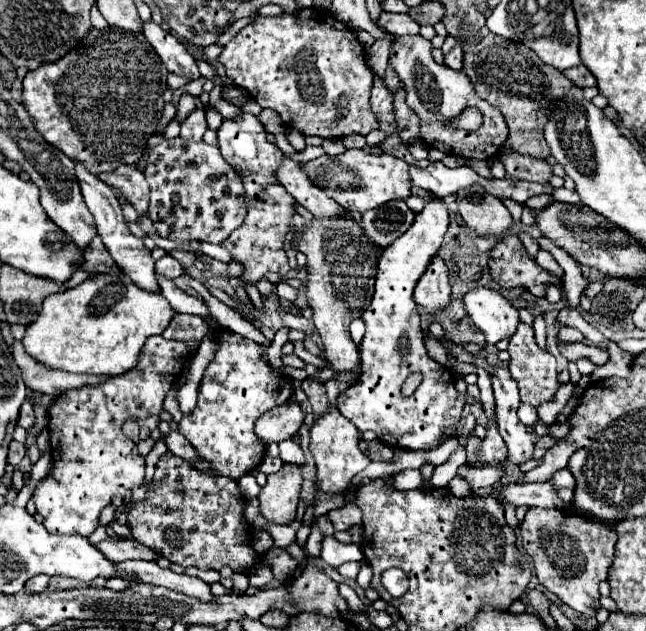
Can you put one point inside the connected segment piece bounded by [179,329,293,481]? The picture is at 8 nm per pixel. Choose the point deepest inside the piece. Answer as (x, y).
(237, 387)

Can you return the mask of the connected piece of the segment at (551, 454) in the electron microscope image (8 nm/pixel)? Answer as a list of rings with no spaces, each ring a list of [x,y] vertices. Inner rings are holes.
[[[563,441],[563,443],[555,445],[555,447],[551,447],[551,449],[545,453],[543,463],[541,463],[539,467],[527,471],[521,481],[523,481],[523,483],[549,481],[555,471],[567,467],[567,461],[569,461],[569,457],[571,457],[573,453],[575,453],[575,445],[573,445],[573,443],[567,443],[567,441]]]

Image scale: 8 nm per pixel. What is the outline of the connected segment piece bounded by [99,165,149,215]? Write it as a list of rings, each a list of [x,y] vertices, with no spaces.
[[[119,165],[111,173],[99,175],[103,183],[107,183],[115,193],[129,201],[139,215],[147,215],[149,211],[149,185],[143,173],[135,165]]]

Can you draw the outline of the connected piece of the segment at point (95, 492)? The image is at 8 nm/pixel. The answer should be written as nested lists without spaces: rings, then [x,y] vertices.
[[[161,335],[149,337],[139,353],[137,365],[123,377],[111,377],[99,385],[83,385],[61,393],[49,407],[49,435],[53,467],[33,489],[37,513],[43,515],[51,533],[91,535],[99,525],[99,513],[115,495],[125,495],[143,483],[145,461],[137,453],[137,445],[121,431],[127,419],[135,419],[141,427],[139,439],[159,425],[163,399],[186,367],[191,349],[183,341],[169,341]]]

